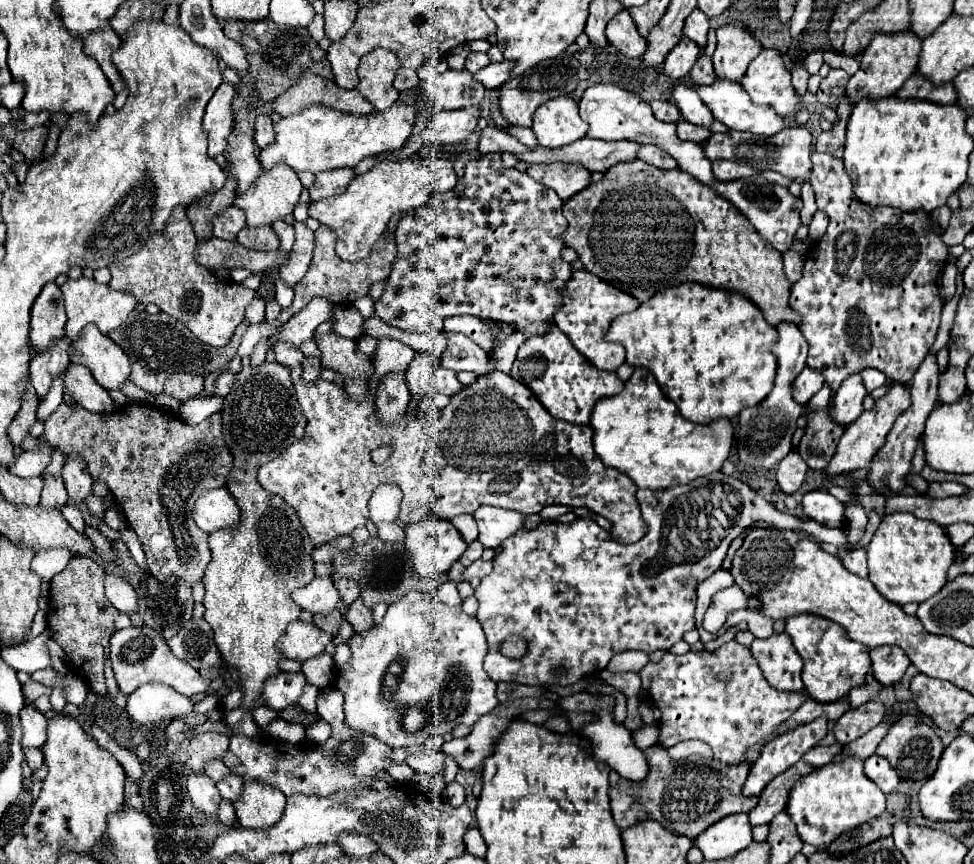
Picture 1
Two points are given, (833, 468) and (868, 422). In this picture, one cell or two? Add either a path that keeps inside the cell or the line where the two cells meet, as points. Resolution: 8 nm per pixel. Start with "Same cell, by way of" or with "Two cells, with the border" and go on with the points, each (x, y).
Same cell, by way of (843, 456), (858, 448)

